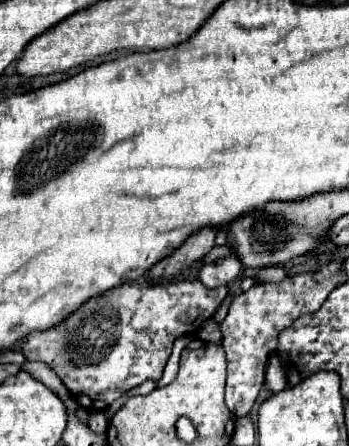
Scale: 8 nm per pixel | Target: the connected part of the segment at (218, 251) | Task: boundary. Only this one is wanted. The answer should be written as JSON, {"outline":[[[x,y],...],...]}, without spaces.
{"outline":[[[228,245],[214,246],[209,253],[207,253],[201,261],[203,263],[212,263],[226,255],[232,255],[232,250]]]}

